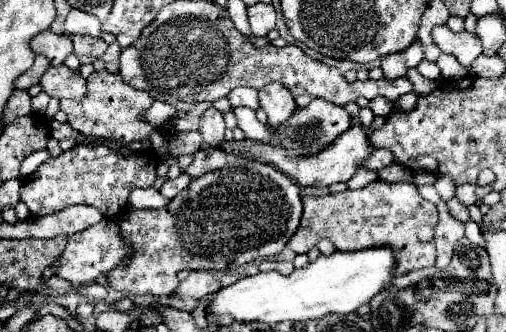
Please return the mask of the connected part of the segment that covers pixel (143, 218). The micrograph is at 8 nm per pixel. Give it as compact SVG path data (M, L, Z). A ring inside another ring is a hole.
M233 158L225 168L193 178L189 188L175 196L165 208L159 210L131 210L121 220L121 232L125 240L131 240L135 256L131 264L119 266L107 274L109 284L121 292L169 296L177 288L177 274L181 270L215 270L227 272L259 258L271 258L279 254L289 238L297 232L303 216L301 188L269 164Z

